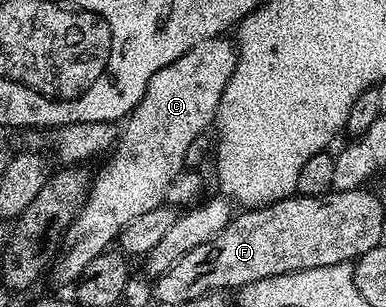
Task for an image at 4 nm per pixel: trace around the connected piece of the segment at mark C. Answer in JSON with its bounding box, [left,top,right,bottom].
[52,37,238,284]

